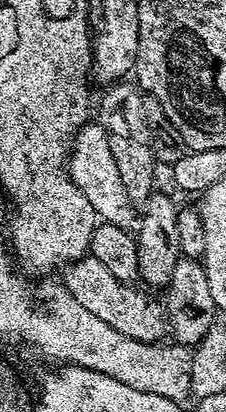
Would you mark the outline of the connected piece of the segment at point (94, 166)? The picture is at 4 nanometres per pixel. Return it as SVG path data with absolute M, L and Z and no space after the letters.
M87 122L80 131L74 133L68 148L68 175L80 194L92 202L92 210L96 210L99 221L127 230L135 227L136 205L128 198L128 190L124 190L124 181L120 179L116 158L112 158L108 134L102 124Z

